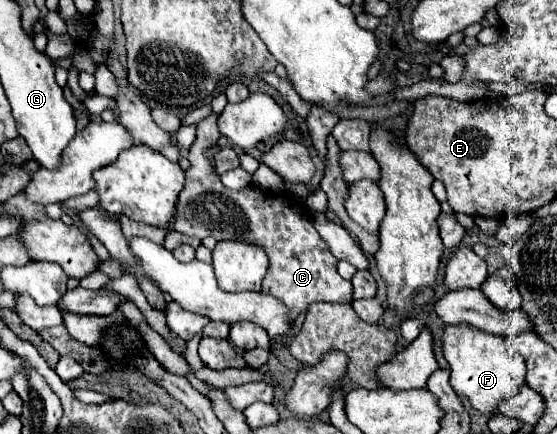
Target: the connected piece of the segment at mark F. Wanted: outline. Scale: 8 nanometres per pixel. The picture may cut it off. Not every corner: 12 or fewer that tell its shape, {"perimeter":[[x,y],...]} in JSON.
{"perimeter":[[447,324],[449,384],[483,414],[525,384],[505,336]]}

